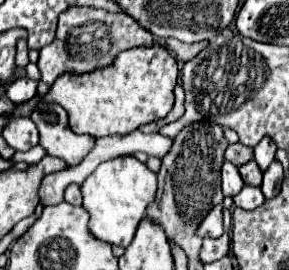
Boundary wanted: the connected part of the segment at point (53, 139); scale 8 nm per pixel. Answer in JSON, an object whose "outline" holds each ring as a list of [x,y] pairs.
{"outline":[[[41,101],[29,117],[41,135],[41,147],[53,155],[63,159],[69,167],[83,161],[83,157],[93,149],[95,137],[77,135],[71,131],[67,121],[67,111],[57,103]]]}

